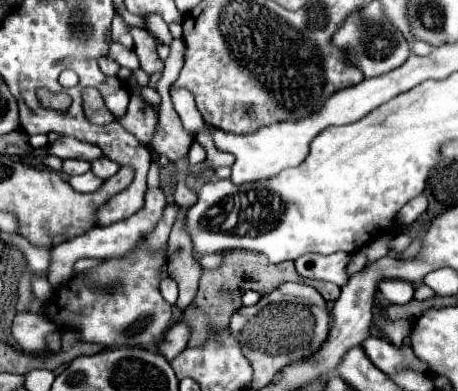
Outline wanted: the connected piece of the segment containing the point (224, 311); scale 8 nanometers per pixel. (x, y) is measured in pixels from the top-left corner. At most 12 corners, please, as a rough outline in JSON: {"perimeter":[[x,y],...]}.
{"perimeter":[[223,253],[203,269],[197,297],[181,315],[189,345],[227,327],[245,291],[269,295],[299,277],[261,253]]}

